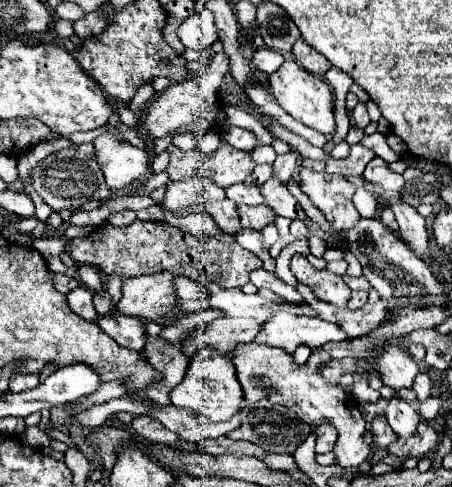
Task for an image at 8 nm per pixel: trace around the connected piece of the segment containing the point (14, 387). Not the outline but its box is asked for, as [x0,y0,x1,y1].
[9,373,39,393]

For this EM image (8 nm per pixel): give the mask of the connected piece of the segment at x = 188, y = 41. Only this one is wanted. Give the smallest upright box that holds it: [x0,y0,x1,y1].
[177,9,217,53]

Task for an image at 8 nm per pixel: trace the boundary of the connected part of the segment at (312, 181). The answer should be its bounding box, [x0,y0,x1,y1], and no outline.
[301,169,361,235]

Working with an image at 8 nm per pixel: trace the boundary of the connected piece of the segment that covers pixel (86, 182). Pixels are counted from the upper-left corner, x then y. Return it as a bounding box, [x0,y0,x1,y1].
[33,143,111,209]

